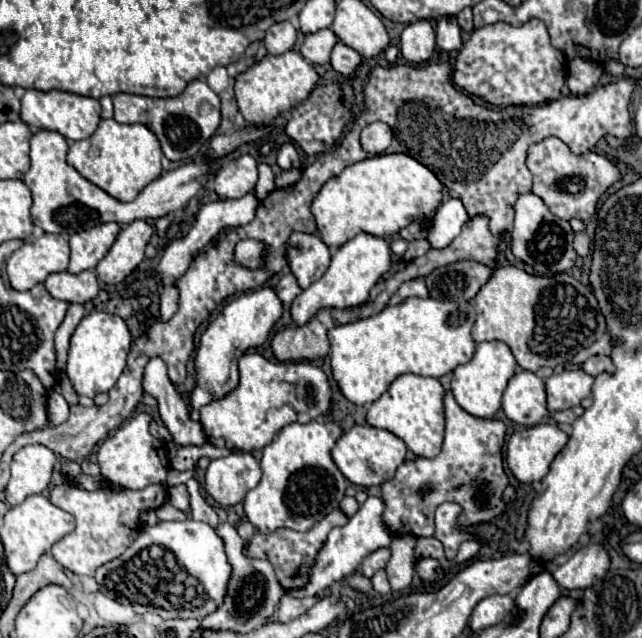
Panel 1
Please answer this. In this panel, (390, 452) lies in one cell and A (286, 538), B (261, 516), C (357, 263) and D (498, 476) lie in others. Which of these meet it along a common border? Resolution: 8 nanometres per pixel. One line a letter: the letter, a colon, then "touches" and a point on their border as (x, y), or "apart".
A: apart
B: touches (334, 461)
C: apart
D: touches (393, 476)

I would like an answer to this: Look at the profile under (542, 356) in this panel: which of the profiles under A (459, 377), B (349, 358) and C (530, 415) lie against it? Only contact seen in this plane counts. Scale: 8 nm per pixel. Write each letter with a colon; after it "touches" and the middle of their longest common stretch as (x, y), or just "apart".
A: touches (508, 348)
B: touches (473, 324)
C: touches (528, 370)

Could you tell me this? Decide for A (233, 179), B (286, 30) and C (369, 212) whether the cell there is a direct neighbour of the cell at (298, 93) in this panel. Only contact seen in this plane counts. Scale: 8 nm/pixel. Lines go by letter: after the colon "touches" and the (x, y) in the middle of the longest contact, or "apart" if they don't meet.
A: apart
B: touches (282, 53)
C: apart

